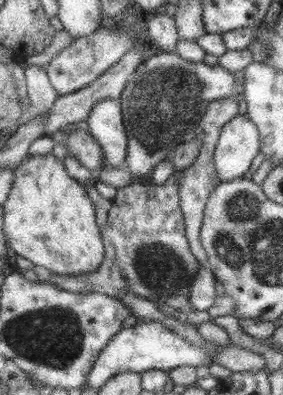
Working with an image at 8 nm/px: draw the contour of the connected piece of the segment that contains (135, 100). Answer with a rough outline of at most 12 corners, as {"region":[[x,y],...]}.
{"region":[[152,54],[122,94],[145,176],[235,94],[219,64]]}

